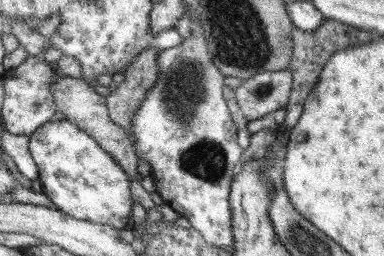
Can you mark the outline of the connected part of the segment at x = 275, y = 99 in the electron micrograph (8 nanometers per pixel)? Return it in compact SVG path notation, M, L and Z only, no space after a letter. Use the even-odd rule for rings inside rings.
M288 68L258 72L252 77L241 80L240 86L234 89L234 99L238 102L246 121L262 119L264 115L286 107L290 95L292 95L293 81L293 74L288 71Z

